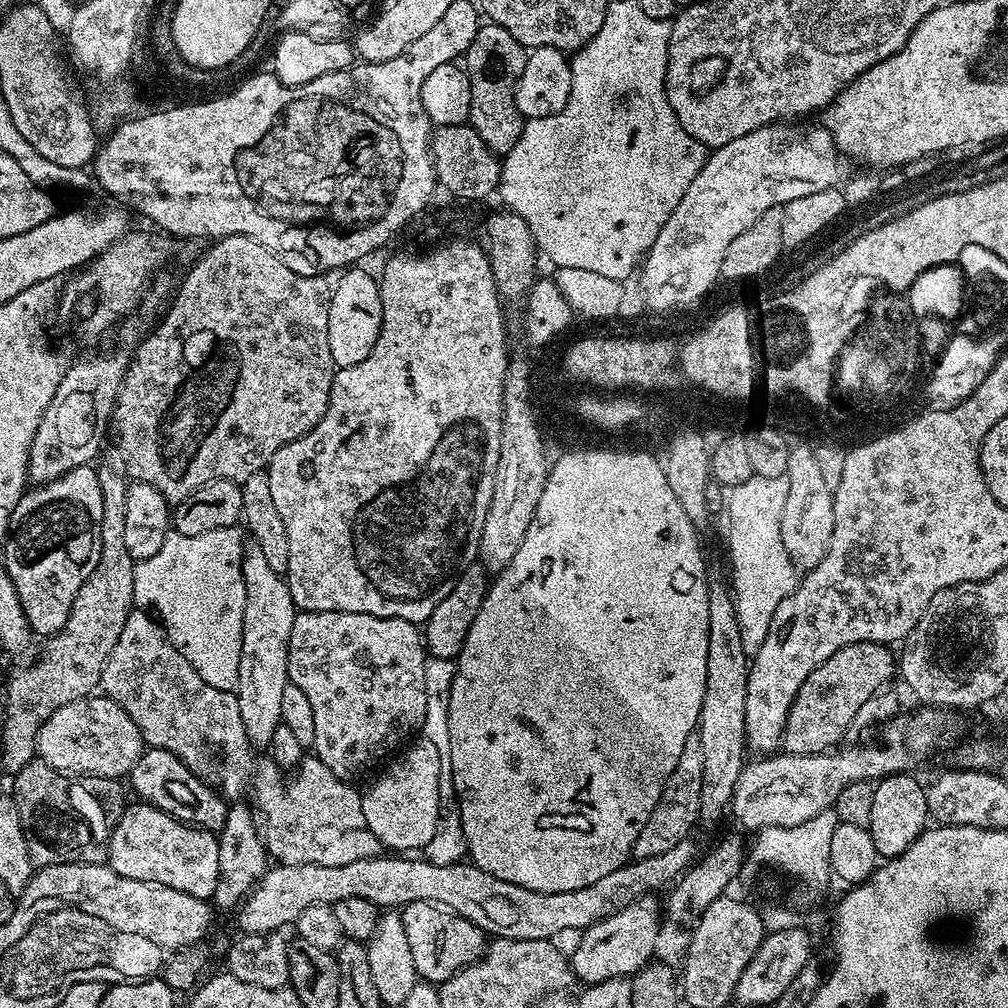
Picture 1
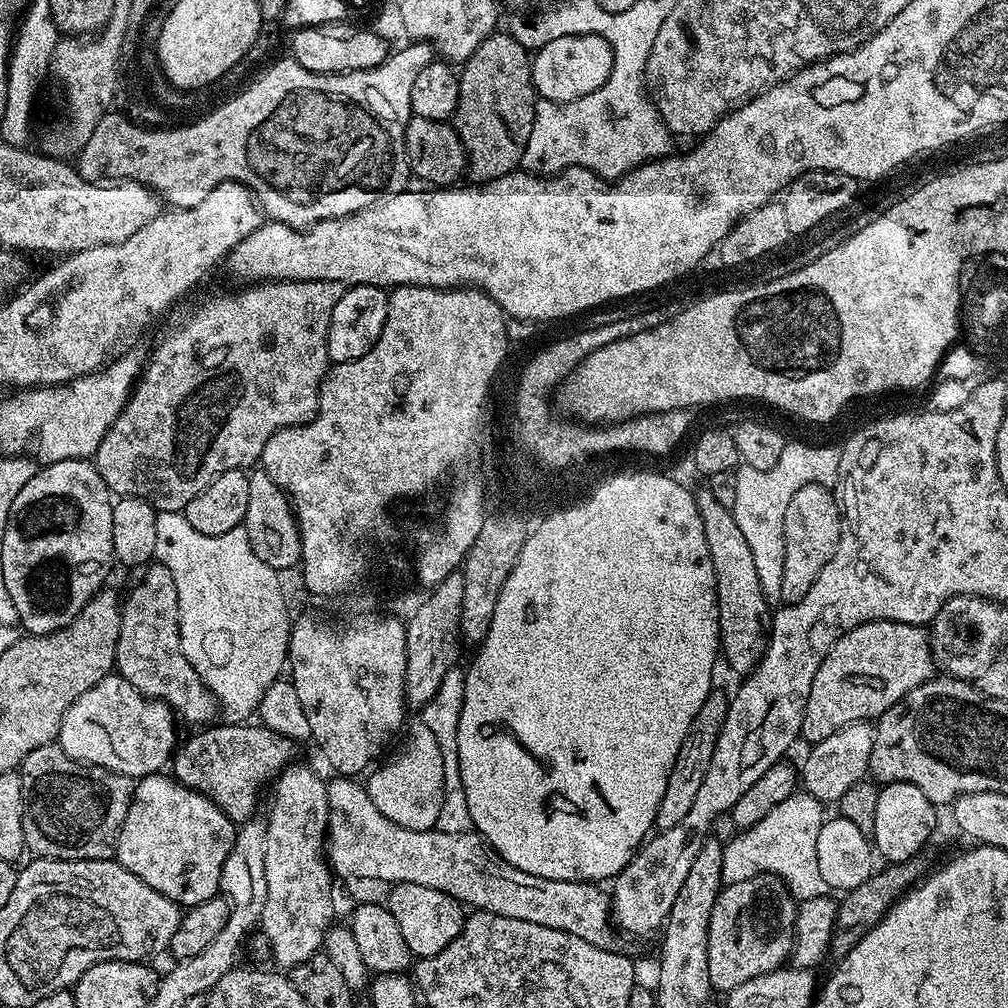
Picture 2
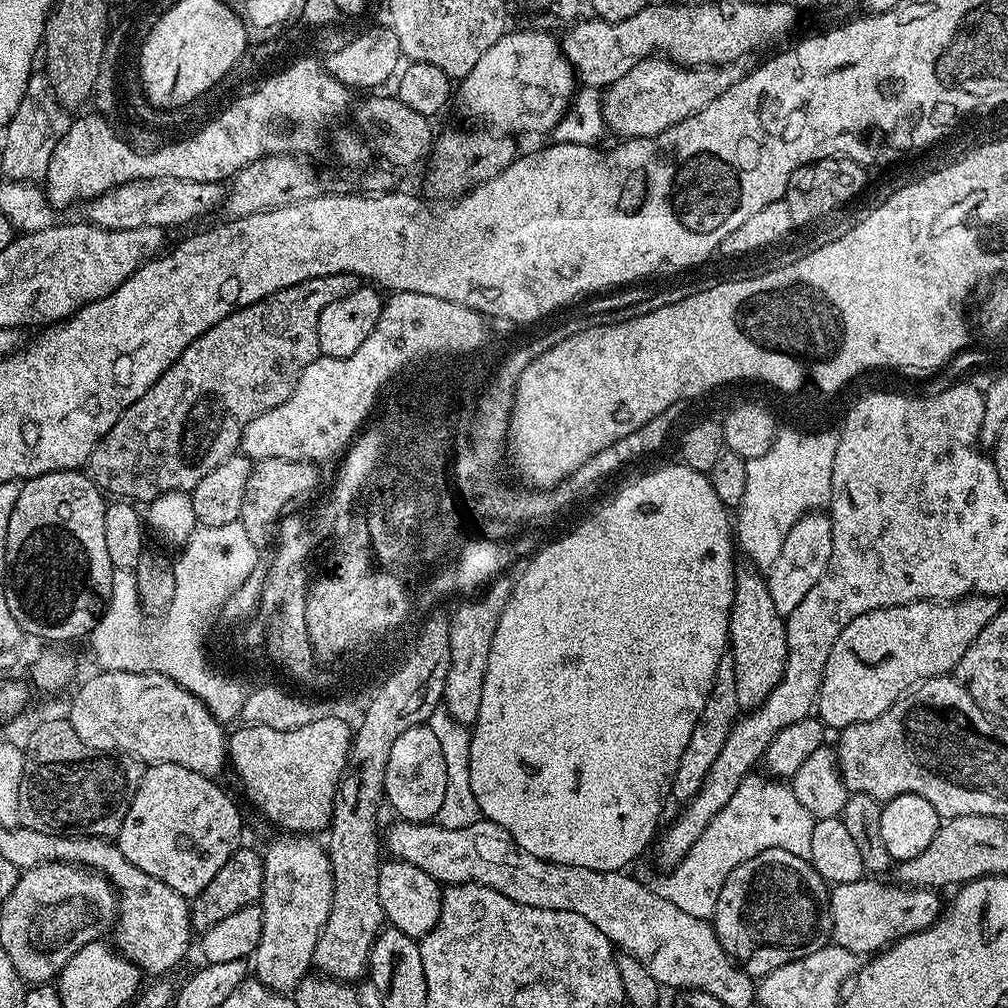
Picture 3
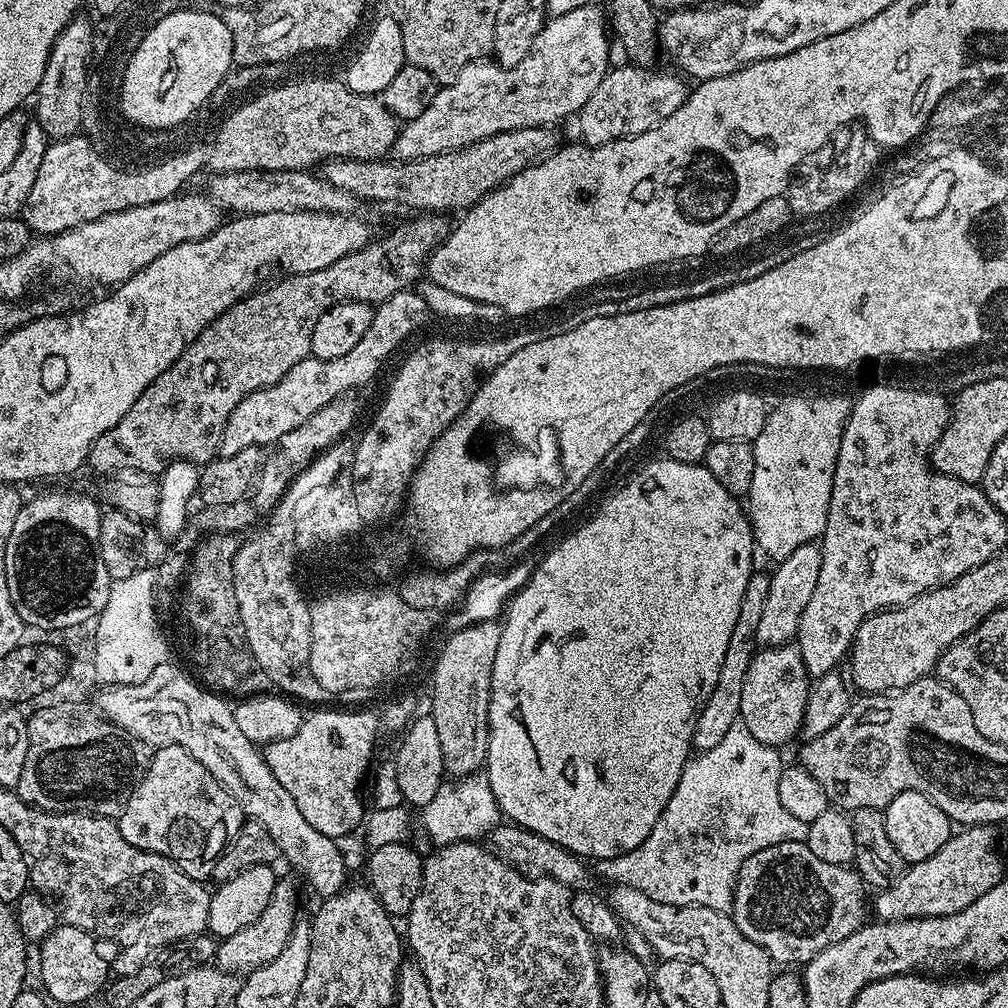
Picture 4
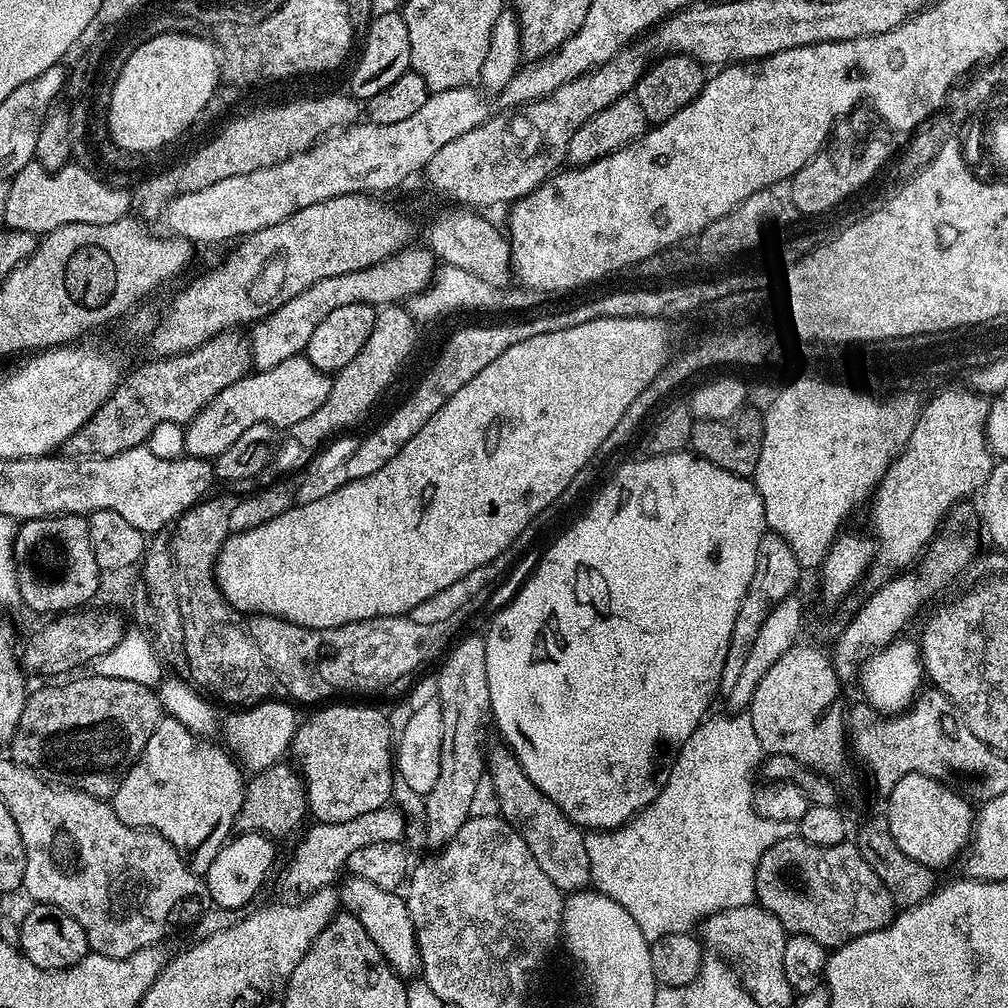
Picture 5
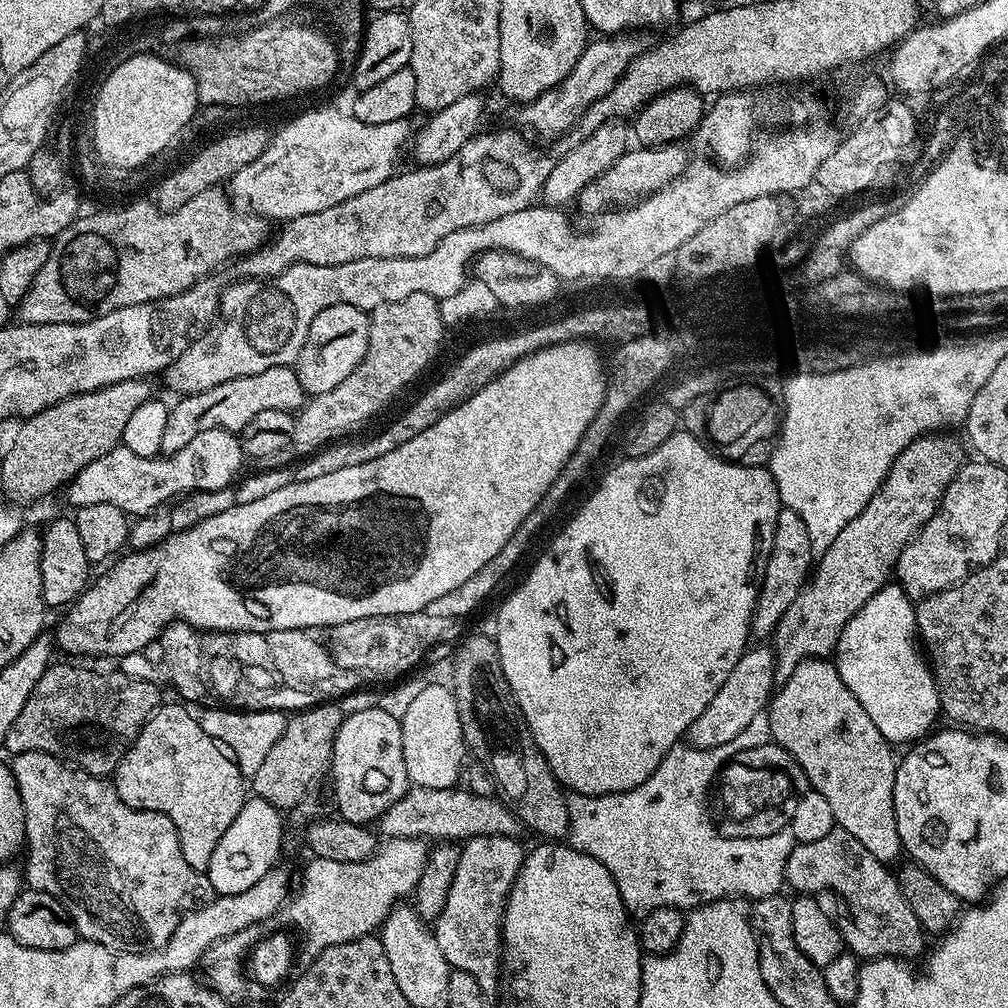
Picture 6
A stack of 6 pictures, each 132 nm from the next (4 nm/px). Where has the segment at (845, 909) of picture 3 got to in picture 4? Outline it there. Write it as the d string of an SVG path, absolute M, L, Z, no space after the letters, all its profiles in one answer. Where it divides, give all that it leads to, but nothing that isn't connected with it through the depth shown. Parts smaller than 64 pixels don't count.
M974 824L957 831L948 839L946 846L938 850L938 854L930 854L917 864L908 864L899 876L891 881L889 888L884 888L876 896L876 912L881 921L885 920L913 920L923 916L945 916L946 914L956 914L966 910L982 894L994 890L1000 880L1005 879L1004 860L998 853L992 852L992 847L996 844L997 829L990 824Z

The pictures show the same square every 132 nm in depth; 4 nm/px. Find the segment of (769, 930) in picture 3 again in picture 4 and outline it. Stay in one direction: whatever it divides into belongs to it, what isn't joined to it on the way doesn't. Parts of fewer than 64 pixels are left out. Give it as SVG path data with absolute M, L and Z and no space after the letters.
M787 840L786 842L778 842L774 846L766 846L766 850L758 850L758 854L750 854L750 858L746 858L746 862L742 862L742 870L738 870L738 878L736 879L736 889L732 895L732 906L730 915L732 921L738 926L738 930L742 930L742 934L746 934L746 938L750 938L750 942L754 942L758 946L762 946L762 950L766 950L766 954L777 965L780 966L803 966L808 964L818 954L822 954L822 950L826 950L826 946L834 946L834 942L842 942L842 938L850 938L850 934L854 934L858 929L863 928L866 923L864 917L864 884L860 881L861 873L855 867L835 864L834 862L822 862L822 858L814 855L814 850L808 848L807 843L798 840Z

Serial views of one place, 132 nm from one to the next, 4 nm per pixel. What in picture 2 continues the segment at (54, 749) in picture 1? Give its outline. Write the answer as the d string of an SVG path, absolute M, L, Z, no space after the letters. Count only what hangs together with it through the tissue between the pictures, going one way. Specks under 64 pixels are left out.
M109 674L68 707L62 718L58 743L60 749L72 760L139 778L159 773L163 769L160 767L163 764L165 767L171 761L178 747L176 724L178 725L177 717L167 704L160 700L148 699L138 690L134 690L134 686L130 686L130 682L126 682L118 674Z

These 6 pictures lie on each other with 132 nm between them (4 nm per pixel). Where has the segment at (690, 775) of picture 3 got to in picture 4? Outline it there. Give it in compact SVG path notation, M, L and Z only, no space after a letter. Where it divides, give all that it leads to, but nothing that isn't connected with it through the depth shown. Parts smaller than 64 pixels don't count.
M756 570L753 571L750 582L746 582L746 594L742 594L742 610L738 610L738 622L734 622L734 634L730 634L730 646L726 646L726 658L722 658L714 694L710 694L706 706L702 706L698 714L698 722L694 726L692 746L696 752L705 752L710 750L710 746L722 742L726 730L730 730L730 726L734 726L734 722L740 719L742 682L746 682L746 670L758 648L755 637L756 627L758 618L762 618L762 606L766 606L766 594L770 590L768 579L765 573L763 575L760 570Z

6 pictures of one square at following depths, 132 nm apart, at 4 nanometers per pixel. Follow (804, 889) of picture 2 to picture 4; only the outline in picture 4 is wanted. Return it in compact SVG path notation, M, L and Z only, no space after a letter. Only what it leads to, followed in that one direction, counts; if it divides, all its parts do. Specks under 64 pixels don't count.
M736 720L734 726L726 730L722 742L710 746L710 750L705 752L696 752L688 759L674 794L666 801L646 842L626 854L599 861L601 874L613 880L613 885L625 884L663 904L697 904L710 910L728 912L738 870L742 870L742 862L746 862L750 854L758 854L758 850L766 850L766 846L778 842L804 842L808 839L808 825L802 822L802 818L794 818L794 814L788 813L778 799L782 761L776 752L779 751L773 745L758 742L758 738L746 730L743 720Z

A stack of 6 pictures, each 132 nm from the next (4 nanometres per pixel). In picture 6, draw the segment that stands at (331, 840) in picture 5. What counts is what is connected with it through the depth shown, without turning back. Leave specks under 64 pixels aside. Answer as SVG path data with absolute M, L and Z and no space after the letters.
M412 786L405 796L394 802L394 806L382 813L378 821L378 832L384 838L419 840L433 836L436 842L463 842L469 836L519 837L522 825L515 812L496 796L479 796L464 786L442 790Z

